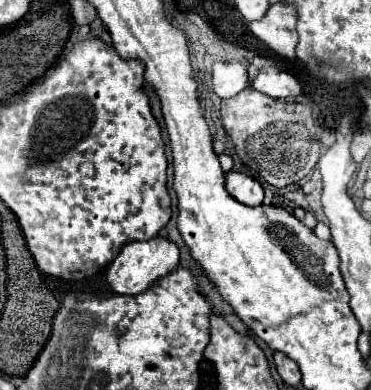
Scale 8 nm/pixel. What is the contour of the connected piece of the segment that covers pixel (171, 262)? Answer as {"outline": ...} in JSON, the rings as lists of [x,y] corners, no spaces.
{"outline":[[[153,237],[149,241],[131,241],[121,249],[115,261],[107,267],[109,285],[121,295],[139,295],[179,265],[179,247],[167,237]]]}

